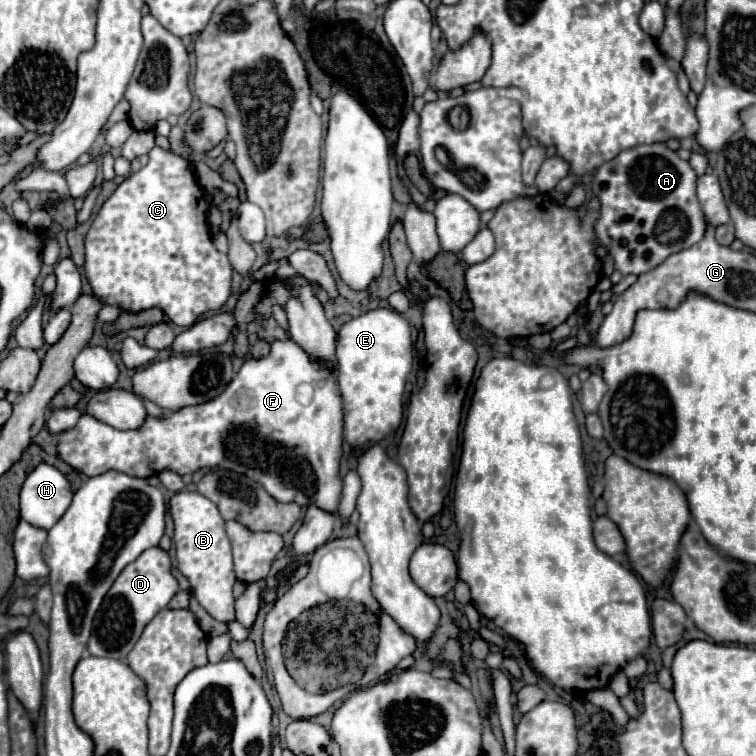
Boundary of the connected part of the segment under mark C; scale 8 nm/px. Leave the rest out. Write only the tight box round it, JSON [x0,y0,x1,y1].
[84,147,232,329]

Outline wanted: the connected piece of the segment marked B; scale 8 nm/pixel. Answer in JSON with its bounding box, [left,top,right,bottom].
[170,491,236,619]

